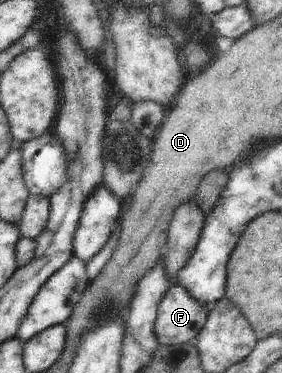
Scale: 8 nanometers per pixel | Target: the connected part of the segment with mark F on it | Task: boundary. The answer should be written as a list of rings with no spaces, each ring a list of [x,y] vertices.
[[[171,284],[160,301],[154,324],[159,345],[180,346],[202,330],[213,304],[201,304],[182,285]]]

